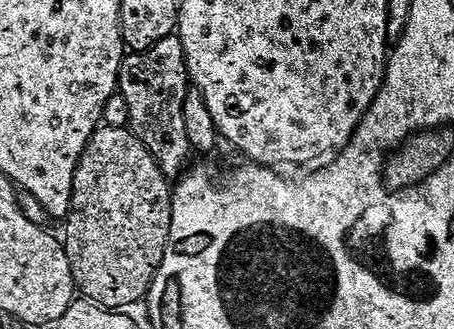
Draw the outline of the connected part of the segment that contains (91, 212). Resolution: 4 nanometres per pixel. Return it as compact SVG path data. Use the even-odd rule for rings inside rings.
M99 126L94 131L94 137L88 142L88 146L84 150L80 161L80 180L86 184L90 184L90 197L86 200L86 216L90 219L90 225L86 228L86 241L82 244L82 257L77 257L76 272L80 277L80 288L86 291L87 301L93 302L95 305L111 310L126 310L129 309L129 304L134 304L137 300L145 301L150 291L150 286L154 282L154 277L158 275L162 259L165 258L168 251L168 245L171 243L170 238L170 218L172 215L172 188L166 177L162 175L157 164L154 163L154 158L149 150L138 141L137 136L129 127L123 128L106 128Z

